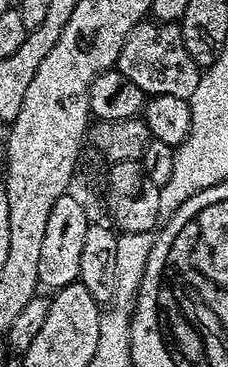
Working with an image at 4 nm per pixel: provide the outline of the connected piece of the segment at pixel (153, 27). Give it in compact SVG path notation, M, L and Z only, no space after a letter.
M155 20L138 23L130 32L130 36L126 36L126 44L122 44L122 52L118 56L115 69L120 70L126 80L134 80L134 84L142 88L145 96L161 94L186 99L195 95L202 73L201 67L196 65L190 52L186 52L179 25Z

